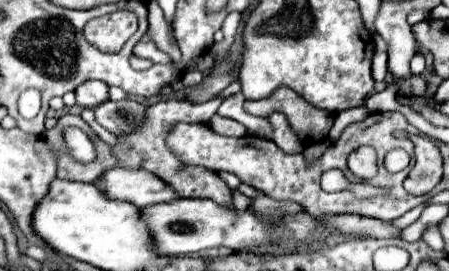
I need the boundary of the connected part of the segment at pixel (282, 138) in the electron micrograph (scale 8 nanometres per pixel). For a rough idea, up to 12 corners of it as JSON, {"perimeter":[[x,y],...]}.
{"perimeter":[[269,116],[273,142],[287,154],[299,154],[303,144],[293,138],[285,116]]}

